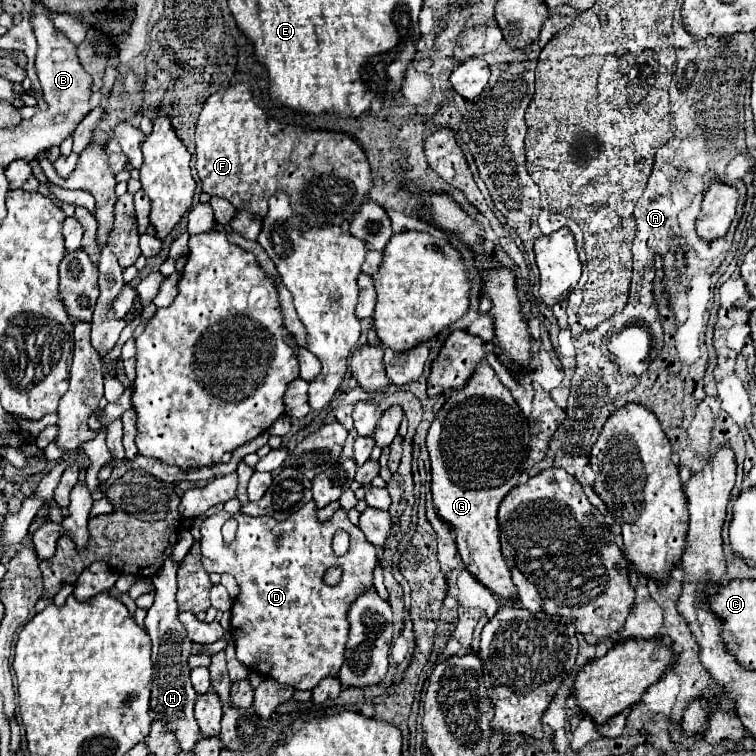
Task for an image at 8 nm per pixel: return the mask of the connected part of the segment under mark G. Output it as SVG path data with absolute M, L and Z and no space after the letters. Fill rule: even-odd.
M481 362L481 364L475 368L475 372L473 372L471 378L467 380L465 388L451 390L451 392L449 392L445 404L443 404L441 410L437 412L437 416L435 416L435 420L433 420L433 424L431 424L431 428L429 428L429 434L427 434L427 450L429 450L429 458L431 458L431 476L433 476L433 478L431 478L431 494L433 494L435 510L437 510L437 514L439 514L439 516L451 526L451 530L457 534L457 548L459 548L459 554L461 554L461 558L463 558L467 570L475 576L477 582L481 582L481 584L483 584L483 586L485 586L485 588L487 588L487 590L489 590L499 602L503 602L503 604L507 604L507 602L513 604L513 602L515 602L515 598L517 598L517 588L515 588L515 584L511 582L511 570L509 570L509 566L507 566L507 562L505 562L505 558L503 558L503 554L501 554L501 544L499 544L499 524L497 524L497 508L499 508L501 500L507 496L507 492L509 492L513 486L519 484L519 476L521 476L521 472L525 470L525 462L527 462L527 454L529 454L529 440L531 440L531 434L529 434L527 418L523 416L523 412L521 412L521 408L515 404L511 392L503 386L503 382L497 378L495 370L493 370L487 362ZM485 440L495 440L495 442L489 446L487 454L479 456L481 452L471 452L471 450L477 448L477 444L481 444L481 442L485 442Z

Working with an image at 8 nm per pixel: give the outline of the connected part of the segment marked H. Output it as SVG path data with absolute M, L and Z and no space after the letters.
M171 558L165 560L161 572L153 576L155 584L155 602L147 612L145 618L145 628L151 636L153 642L153 654L151 662L155 668L153 674L153 688L151 688L151 712L155 720L165 720L169 728L177 732L177 742L181 750L191 752L197 738L199 738L199 726L193 716L193 706L197 702L197 692L191 686L189 680L189 656L191 656L191 640L187 638L185 626L177 620L177 602L175 602L175 592L177 592L177 566L173 564Z

